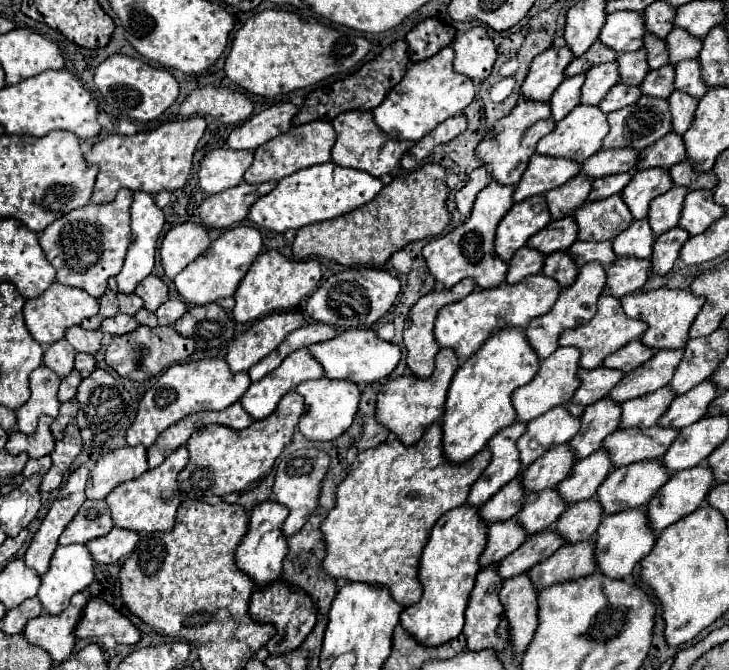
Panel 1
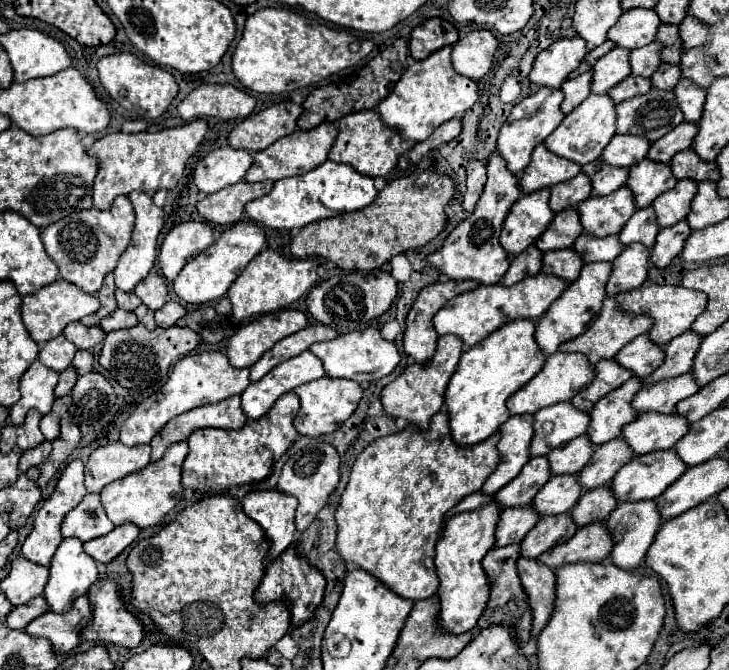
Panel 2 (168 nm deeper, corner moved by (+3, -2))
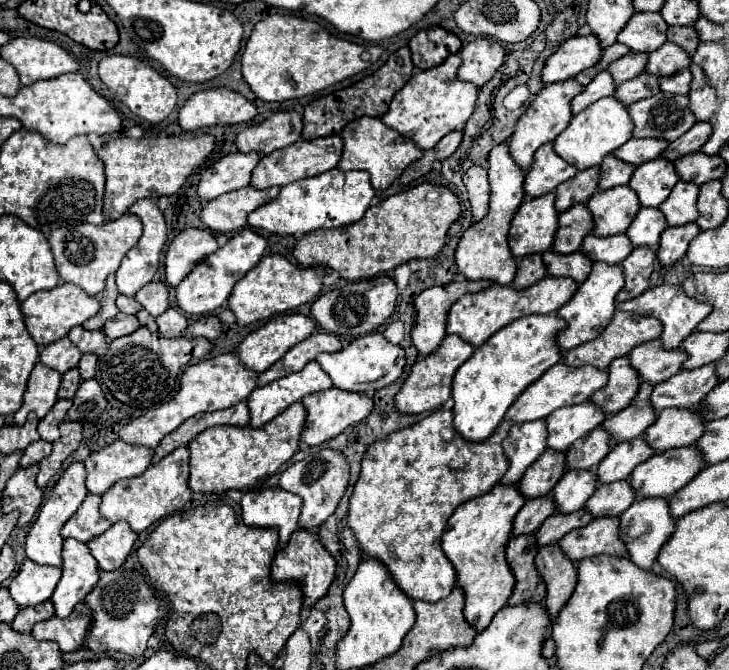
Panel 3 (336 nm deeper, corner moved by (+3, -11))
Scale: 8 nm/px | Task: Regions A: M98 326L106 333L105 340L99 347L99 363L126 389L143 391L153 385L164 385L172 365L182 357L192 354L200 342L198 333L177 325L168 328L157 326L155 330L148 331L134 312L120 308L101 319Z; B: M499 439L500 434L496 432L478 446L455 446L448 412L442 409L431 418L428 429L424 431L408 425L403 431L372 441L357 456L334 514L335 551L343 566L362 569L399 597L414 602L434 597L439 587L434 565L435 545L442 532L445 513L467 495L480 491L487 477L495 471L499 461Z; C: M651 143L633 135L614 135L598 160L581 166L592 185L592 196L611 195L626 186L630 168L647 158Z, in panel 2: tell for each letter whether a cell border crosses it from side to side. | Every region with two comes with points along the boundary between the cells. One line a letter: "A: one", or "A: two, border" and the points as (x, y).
A: two, border (139, 322), (128, 328), (111, 330), (106, 334)
B: one
C: two, border (597, 160), (613, 166), (629, 168)

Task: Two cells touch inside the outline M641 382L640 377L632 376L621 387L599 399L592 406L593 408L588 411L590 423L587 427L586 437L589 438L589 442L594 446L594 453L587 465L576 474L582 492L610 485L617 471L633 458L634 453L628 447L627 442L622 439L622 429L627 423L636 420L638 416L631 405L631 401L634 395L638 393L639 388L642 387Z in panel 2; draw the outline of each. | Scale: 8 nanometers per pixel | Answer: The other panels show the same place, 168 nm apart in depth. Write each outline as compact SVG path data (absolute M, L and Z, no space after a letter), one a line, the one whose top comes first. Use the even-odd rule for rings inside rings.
M632 376L621 387L599 399L588 411L590 423L586 437L594 448L622 436L623 426L636 420L638 414L631 401L642 387L641 382L640 377Z
M622 436L594 448L587 465L576 474L582 492L610 485L617 471L633 456L634 453Z

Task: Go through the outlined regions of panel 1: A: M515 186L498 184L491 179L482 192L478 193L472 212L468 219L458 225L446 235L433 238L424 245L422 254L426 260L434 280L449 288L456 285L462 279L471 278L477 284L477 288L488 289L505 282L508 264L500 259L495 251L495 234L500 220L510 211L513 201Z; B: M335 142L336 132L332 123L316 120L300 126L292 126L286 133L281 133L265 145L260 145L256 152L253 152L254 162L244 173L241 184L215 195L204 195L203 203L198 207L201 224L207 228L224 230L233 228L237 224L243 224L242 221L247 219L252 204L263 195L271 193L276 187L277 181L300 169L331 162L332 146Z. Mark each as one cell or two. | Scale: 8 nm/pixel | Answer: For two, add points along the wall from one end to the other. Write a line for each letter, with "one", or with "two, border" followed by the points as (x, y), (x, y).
A: one
B: two, border (242, 180), (250, 183), (268, 180), (276, 181)

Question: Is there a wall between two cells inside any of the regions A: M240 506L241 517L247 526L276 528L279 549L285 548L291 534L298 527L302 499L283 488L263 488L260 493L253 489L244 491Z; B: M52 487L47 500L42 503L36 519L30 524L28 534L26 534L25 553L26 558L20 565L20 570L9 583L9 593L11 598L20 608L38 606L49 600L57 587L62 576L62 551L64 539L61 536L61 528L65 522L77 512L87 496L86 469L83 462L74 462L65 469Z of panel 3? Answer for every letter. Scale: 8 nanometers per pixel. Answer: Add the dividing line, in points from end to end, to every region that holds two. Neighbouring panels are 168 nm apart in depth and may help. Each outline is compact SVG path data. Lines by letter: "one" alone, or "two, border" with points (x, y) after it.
A: one
B: two, border (26, 558), (28, 557), (37, 563), (57, 565), (59, 567)

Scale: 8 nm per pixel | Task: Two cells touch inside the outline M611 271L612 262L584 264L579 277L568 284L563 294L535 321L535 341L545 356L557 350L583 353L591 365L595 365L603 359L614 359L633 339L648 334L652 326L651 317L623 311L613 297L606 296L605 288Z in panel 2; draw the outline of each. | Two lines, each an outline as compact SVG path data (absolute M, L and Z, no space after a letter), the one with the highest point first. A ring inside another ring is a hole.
M612 262L586 263L581 268L579 277L563 290L546 313L536 320L535 341L545 356L556 353L559 345L569 339L582 335L587 326L600 315L603 301L606 299L605 288L612 271Z
M606 296L602 303L600 315L587 326L587 330L582 335L561 343L558 351L583 353L589 359L591 365L595 365L603 359L614 359L615 355L618 355L619 351L626 345L632 343L633 339L639 337L639 335L648 334L651 326L651 317L646 315L635 316L623 311L623 308L613 297Z

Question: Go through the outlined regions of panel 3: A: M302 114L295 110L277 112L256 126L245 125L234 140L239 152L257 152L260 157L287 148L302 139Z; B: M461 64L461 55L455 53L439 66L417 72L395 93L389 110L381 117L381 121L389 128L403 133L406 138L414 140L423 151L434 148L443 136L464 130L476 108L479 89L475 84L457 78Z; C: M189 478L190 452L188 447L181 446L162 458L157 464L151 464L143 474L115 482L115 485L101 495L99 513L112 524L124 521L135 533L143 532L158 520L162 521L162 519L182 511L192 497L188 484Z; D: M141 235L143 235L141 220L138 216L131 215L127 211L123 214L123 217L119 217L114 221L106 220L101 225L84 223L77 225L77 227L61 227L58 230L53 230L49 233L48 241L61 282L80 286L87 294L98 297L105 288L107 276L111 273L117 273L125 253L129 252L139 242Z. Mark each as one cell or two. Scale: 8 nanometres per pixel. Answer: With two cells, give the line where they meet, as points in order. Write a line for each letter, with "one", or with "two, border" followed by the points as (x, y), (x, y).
A: one
B: one
C: one
D: one

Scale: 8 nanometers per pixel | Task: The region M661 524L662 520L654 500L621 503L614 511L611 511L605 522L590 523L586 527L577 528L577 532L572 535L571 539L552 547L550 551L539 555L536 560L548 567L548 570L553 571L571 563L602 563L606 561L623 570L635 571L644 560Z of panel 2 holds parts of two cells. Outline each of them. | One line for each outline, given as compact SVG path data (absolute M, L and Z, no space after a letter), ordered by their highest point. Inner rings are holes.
M646 500L618 504L614 511L611 511L604 524L606 524L608 535L611 536L612 540L612 549L607 561L623 570L635 571L644 560L647 550L649 550L655 534L662 524L662 520L655 501Z
M590 523L586 527L577 528L571 539L552 547L539 555L537 562L556 571L559 567L571 563L602 563L609 558L612 549L611 536L608 535L606 524Z

